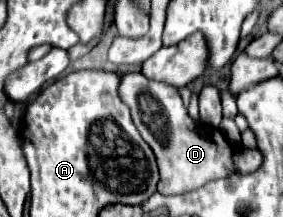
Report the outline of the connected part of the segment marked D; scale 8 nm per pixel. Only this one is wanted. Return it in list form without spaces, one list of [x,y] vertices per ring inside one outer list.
[[[127,73],[121,79],[119,95],[129,105],[133,123],[157,157],[157,167],[161,173],[159,193],[183,195],[219,177],[225,179],[239,173],[233,163],[233,145],[219,129],[203,125],[201,121],[193,121],[177,89],[159,81],[149,81],[141,73]]]

